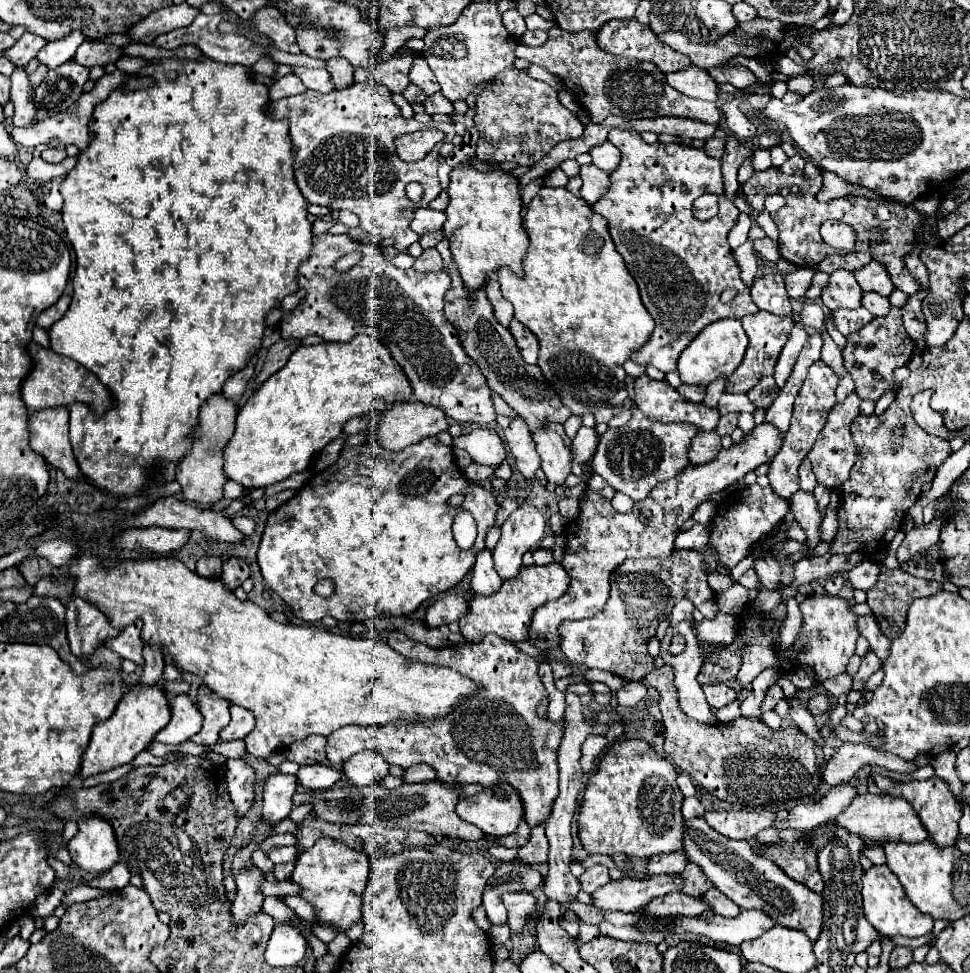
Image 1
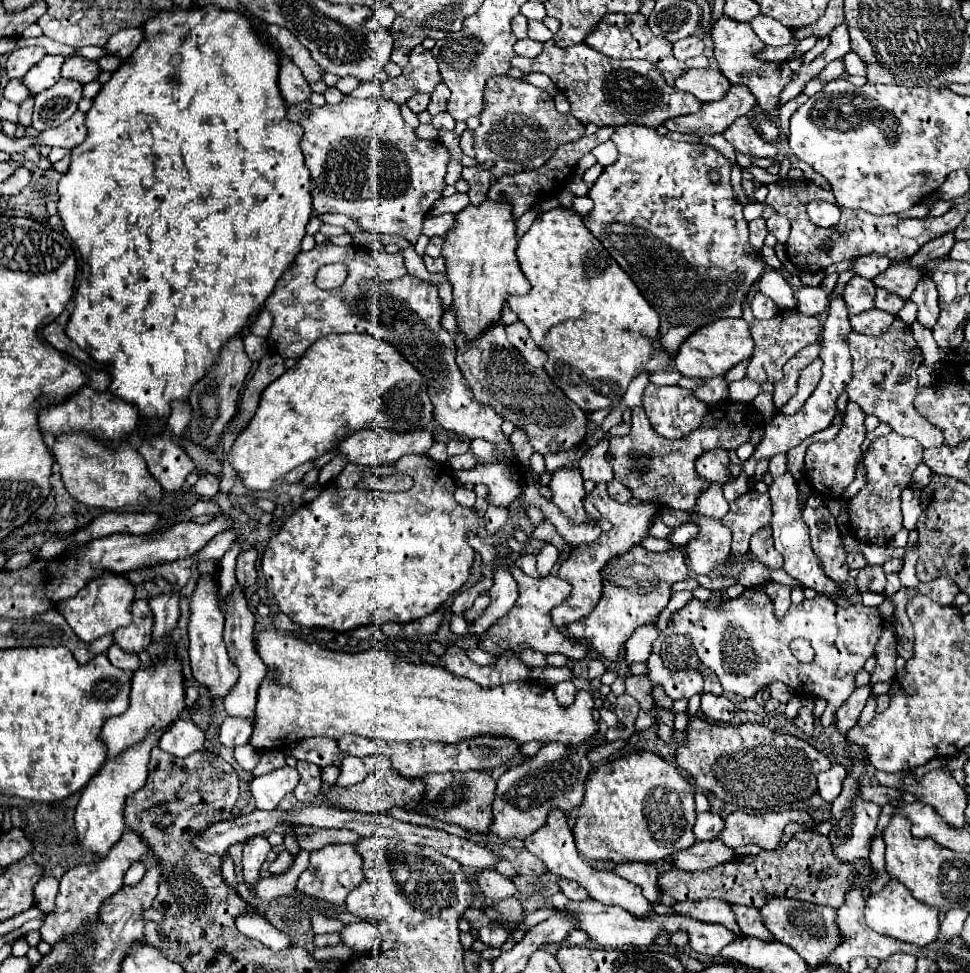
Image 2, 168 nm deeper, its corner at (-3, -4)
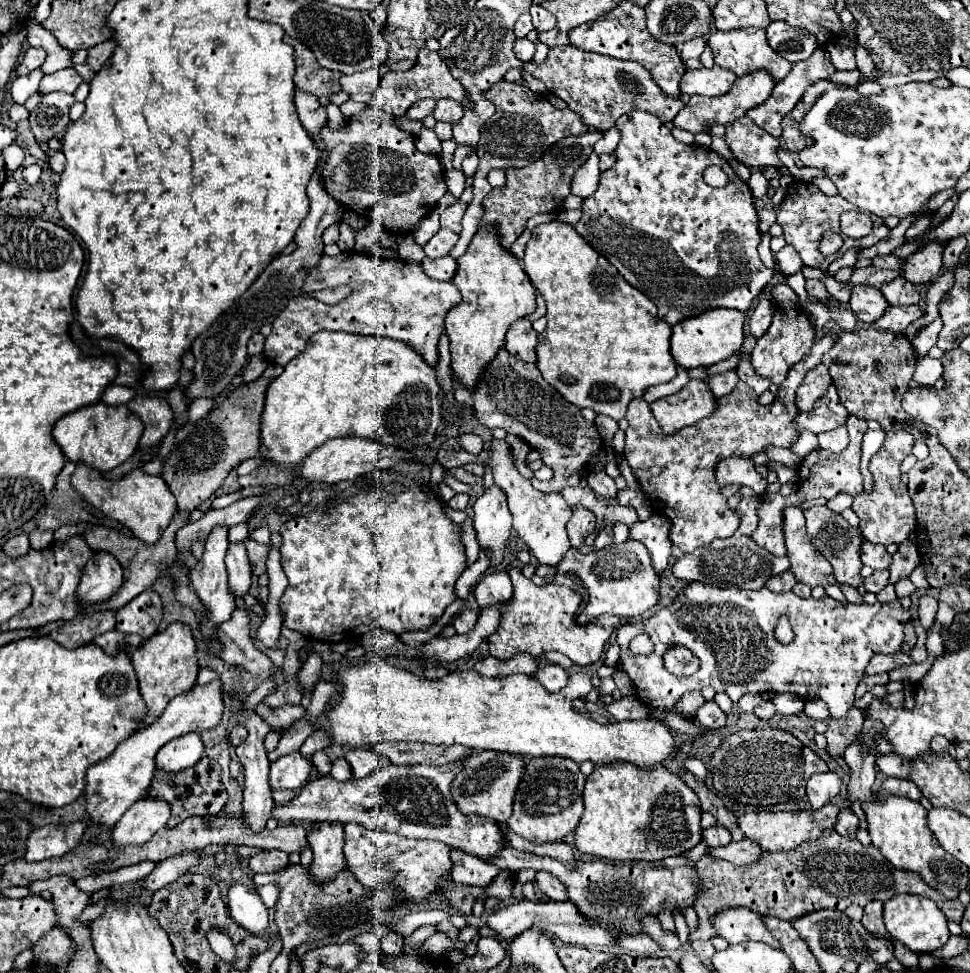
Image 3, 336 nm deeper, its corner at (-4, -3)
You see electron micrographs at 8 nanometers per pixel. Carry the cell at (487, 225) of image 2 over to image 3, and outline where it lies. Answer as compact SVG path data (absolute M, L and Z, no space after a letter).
M480 228L472 238L464 256L460 256L456 262L458 262L458 270L456 276L452 278L452 284L456 284L456 288L462 292L462 302L448 312L446 334L450 338L454 376L462 386L472 390L476 386L476 380L480 380L480 372L488 368L488 364L496 358L496 352L504 346L506 332L512 326L512 322L534 312L534 286L528 280L522 266L518 264L518 260L510 252L500 248L498 234L492 228Z

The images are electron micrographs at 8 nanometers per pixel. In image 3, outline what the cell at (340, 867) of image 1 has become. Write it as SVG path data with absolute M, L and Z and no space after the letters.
M316 824L308 830L308 844L314 852L310 866L314 882L332 880L346 864L344 860L344 828L342 824Z

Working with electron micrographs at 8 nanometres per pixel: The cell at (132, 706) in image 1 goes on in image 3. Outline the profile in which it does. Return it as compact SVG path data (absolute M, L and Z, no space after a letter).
M174 622L168 624L164 630L156 632L148 640L144 640L132 654L132 664L138 674L140 694L148 704L146 724L152 724L168 706L168 702L182 692L188 692L196 684L198 676L198 658L196 658L196 640L188 624Z

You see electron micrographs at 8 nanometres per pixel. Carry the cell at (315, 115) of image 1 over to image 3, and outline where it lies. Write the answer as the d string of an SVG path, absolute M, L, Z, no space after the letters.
M368 106L364 112L352 116L348 126L342 130L330 130L326 126L322 130L322 140L326 142L328 152L330 152L328 162L324 164L324 170L322 170L324 186L332 198L336 198L340 204L346 206L346 210L348 208L354 210L347 210L346 222L348 224L350 224L348 222L350 212L356 212L364 220L364 228L372 224L376 232L410 232L420 222L420 218L430 214L436 202L446 194L444 172L442 172L438 156L418 152L414 146L414 136L400 130L394 122L394 116L388 116L386 112L378 112Z

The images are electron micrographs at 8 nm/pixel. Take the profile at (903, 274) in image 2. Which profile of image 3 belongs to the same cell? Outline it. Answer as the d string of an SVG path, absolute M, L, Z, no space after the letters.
M928 242L906 260L906 280L920 286L932 284L942 268L942 252L946 242Z

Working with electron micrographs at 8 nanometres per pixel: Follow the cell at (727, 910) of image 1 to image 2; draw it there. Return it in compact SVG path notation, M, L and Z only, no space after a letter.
M731 903L731 911L735 913L737 925L741 927L741 931L743 931L745 935L751 935L751 937L757 937L757 939L773 939L773 935L765 929L765 925L763 925L763 921L761 921L759 909Z

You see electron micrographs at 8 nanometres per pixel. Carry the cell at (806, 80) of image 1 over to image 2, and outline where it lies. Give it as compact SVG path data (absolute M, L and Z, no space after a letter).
M837 59L837 61L831 61L831 63L823 69L823 73L819 73L819 79L821 79L823 83L829 83L829 81L833 81L833 79L839 79L841 75L843 75L843 61Z

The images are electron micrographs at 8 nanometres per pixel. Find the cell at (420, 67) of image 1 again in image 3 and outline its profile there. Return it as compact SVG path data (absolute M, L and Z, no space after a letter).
M438 100L436 108L434 108L434 118L448 122L448 124L456 124L456 120L460 120L460 116L464 114L462 106L454 100Z

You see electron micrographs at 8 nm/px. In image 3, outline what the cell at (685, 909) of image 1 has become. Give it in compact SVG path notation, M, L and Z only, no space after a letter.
M746 908L722 910L716 914L716 918L712 918L712 924L718 930L718 934L726 938L730 944L756 940L780 948L780 944L776 944L776 938L768 932L766 924L762 922L762 916L752 910Z

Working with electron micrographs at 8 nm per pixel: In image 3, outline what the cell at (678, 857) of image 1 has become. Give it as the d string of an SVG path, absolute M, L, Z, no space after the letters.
M744 838L740 842L730 842L728 846L722 848L708 848L708 854L716 858L724 858L732 864L754 864L756 860L760 860L764 850L756 842Z

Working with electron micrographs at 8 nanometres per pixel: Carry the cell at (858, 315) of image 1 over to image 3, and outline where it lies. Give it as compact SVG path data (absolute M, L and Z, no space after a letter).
M900 306L900 308L888 308L888 312L876 320L876 328L880 330L892 330L892 332L904 332L906 326L916 322L922 316L922 310L918 306Z

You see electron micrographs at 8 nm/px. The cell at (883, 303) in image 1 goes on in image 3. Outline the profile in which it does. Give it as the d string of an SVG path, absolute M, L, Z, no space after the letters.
M902 276L884 284L880 290L886 296L886 300L890 302L890 306L908 306L908 304L918 304L918 300L920 300L920 294L914 288L914 284L906 282Z

